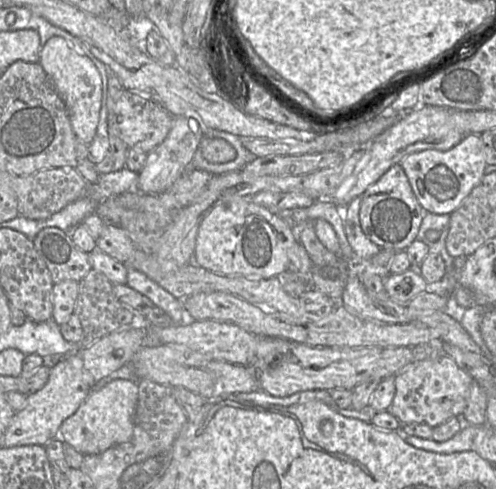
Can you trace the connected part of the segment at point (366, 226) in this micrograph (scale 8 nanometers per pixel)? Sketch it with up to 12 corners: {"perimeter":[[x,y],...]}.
{"perimeter":[[399,164],[361,195],[359,223],[380,250],[404,251],[425,211]]}

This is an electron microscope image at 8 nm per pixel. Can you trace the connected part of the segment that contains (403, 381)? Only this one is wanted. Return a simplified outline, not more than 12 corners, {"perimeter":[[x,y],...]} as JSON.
{"perimeter":[[450,356],[395,376],[386,410],[434,428],[462,416],[473,378]]}

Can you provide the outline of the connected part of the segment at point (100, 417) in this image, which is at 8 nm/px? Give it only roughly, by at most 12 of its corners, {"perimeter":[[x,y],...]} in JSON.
{"perimeter":[[138,382],[93,390],[58,437],[83,455],[127,442]]}

